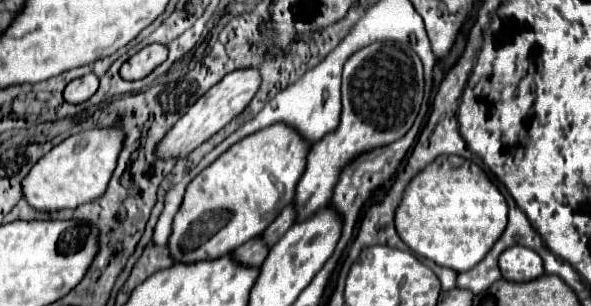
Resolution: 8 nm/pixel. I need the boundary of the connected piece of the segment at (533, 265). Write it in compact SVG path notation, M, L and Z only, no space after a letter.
M522 245L508 247L500 255L498 265L500 265L500 271L502 271L504 279L518 281L518 283L532 281L532 279L536 279L544 273L540 255L532 249L528 249L528 247L522 247Z

